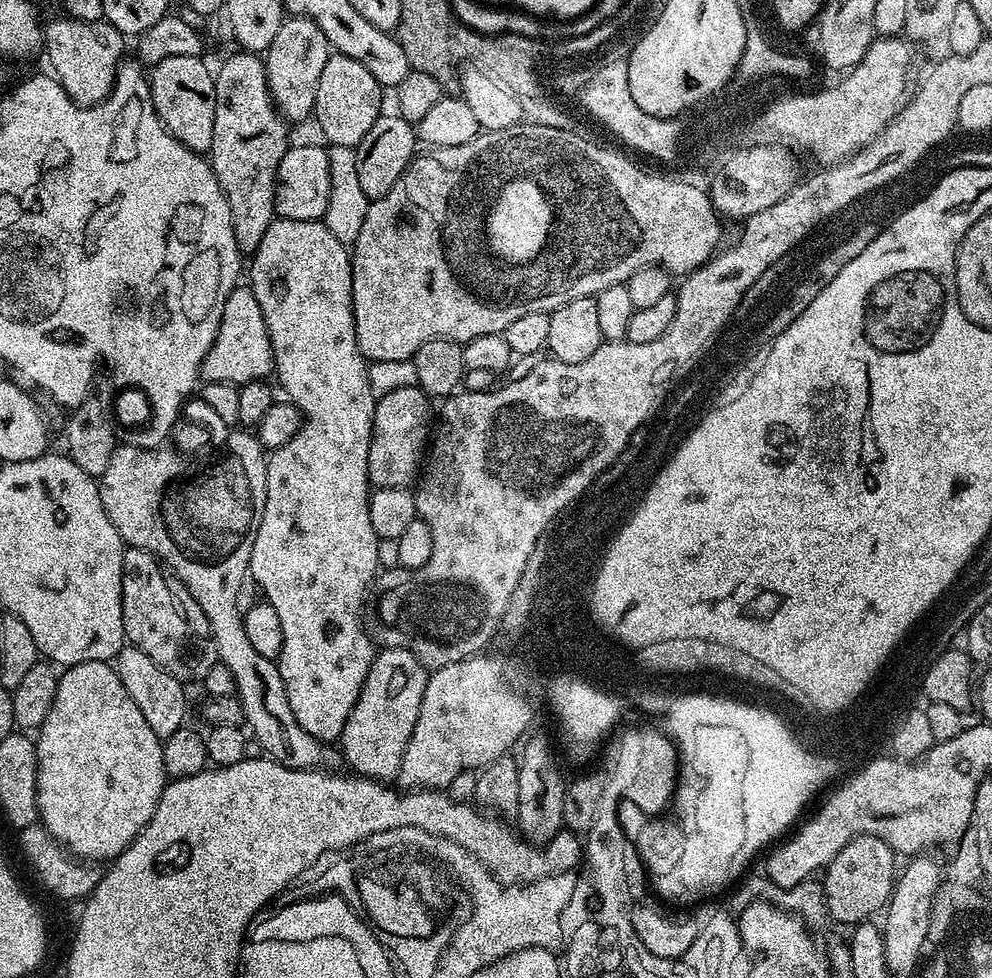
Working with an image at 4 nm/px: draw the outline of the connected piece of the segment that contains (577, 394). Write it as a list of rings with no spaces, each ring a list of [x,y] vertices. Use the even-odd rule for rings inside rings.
[[[769,206],[766,210],[758,210],[758,214],[754,214],[753,218],[764,218],[764,222],[760,226],[762,230],[745,230],[741,227],[736,244],[730,245],[729,248],[727,246],[721,247],[716,255],[712,256],[701,268],[695,268],[693,272],[687,273],[681,279],[684,280],[681,284],[679,281],[674,292],[676,298],[674,322],[670,322],[666,334],[662,338],[658,338],[654,342],[638,342],[637,344],[629,344],[627,339],[602,342],[598,346],[598,350],[594,350],[594,354],[590,354],[590,358],[585,358],[582,362],[562,362],[551,358],[537,359],[535,361],[537,364],[525,376],[520,376],[517,380],[510,381],[509,384],[501,383],[499,386],[491,388],[489,392],[460,390],[441,403],[444,405],[441,406],[440,410],[438,408],[438,419],[435,421],[434,431],[430,436],[430,447],[427,449],[422,471],[414,484],[416,514],[419,519],[428,523],[430,534],[434,534],[434,554],[430,554],[430,562],[426,562],[426,566],[389,568],[377,575],[374,581],[376,620],[380,623],[380,640],[384,648],[410,650],[429,670],[450,666],[450,662],[458,662],[476,655],[473,648],[479,648],[480,644],[488,639],[489,632],[492,632],[492,627],[496,624],[497,617],[500,616],[501,608],[504,608],[504,603],[508,600],[509,593],[512,592],[513,584],[516,584],[516,577],[518,577],[520,568],[524,565],[524,559],[528,555],[529,549],[532,548],[537,533],[544,528],[544,524],[548,522],[552,513],[556,512],[556,508],[566,504],[568,500],[572,500],[572,497],[584,488],[588,480],[591,480],[592,476],[595,476],[596,472],[604,464],[607,464],[608,460],[612,460],[612,456],[620,451],[621,445],[624,444],[624,440],[627,439],[627,434],[631,432],[633,425],[639,424],[640,420],[648,415],[648,412],[655,407],[656,400],[663,396],[664,388],[667,388],[668,384],[676,379],[676,376],[681,376],[685,381],[691,377],[692,367],[696,363],[700,364],[713,345],[716,344],[718,337],[731,321],[736,308],[742,302],[743,295],[750,289],[750,286],[770,266],[774,265],[774,262],[777,262],[778,259],[792,250],[792,247],[786,244],[786,238],[792,238],[792,236],[786,236],[786,230],[784,230],[784,228],[788,228],[786,224],[792,226],[792,222],[794,222],[790,210],[772,210],[772,206]]]

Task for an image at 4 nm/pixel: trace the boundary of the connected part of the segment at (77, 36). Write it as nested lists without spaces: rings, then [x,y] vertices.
[[[52,20],[43,25],[44,44],[48,48],[48,64],[57,80],[70,94],[75,104],[88,108],[92,104],[101,104],[112,94],[112,84],[116,80],[116,72],[125,59],[123,36],[107,20]]]

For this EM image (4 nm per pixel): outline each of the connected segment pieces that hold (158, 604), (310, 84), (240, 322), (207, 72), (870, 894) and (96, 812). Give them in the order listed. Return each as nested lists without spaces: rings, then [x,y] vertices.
[[[125,547],[122,558],[122,622],[125,641],[131,647],[142,650],[142,654],[154,658],[154,662],[158,662],[162,670],[174,674],[181,682],[203,681],[206,670],[210,670],[210,666],[218,662],[210,622],[206,622],[202,606],[198,606],[190,590],[186,590],[184,583],[172,575],[171,571],[156,559],[153,552]]]
[[[288,16],[284,24],[274,34],[274,42],[270,42],[268,51],[263,57],[268,89],[272,101],[280,115],[289,122],[304,120],[313,115],[314,94],[318,90],[318,77],[322,75],[322,66],[326,66],[330,49],[326,34],[310,22],[310,18]]]
[[[237,286],[226,298],[226,310],[214,346],[206,354],[200,367],[200,375],[207,383],[226,383],[239,386],[251,380],[264,380],[274,372],[272,343],[266,330],[266,318],[262,318],[262,306],[254,298],[251,287]]]
[[[199,56],[166,58],[151,69],[150,83],[154,110],[168,133],[190,150],[208,154],[214,142],[216,78],[213,69],[208,69],[204,62]]]
[[[856,836],[832,859],[831,867],[823,877],[824,897],[828,899],[828,915],[840,924],[851,925],[853,922],[864,922],[876,911],[887,905],[896,884],[898,864],[897,853],[882,838],[877,836]]]
[[[102,660],[73,664],[59,673],[50,714],[46,714],[40,724],[38,735],[34,743],[39,823],[73,857],[85,862],[115,860],[138,838],[150,818],[154,818],[158,798],[164,793],[166,773],[161,737],[150,730],[146,718],[142,718],[142,710],[138,710],[134,698],[126,694],[126,686],[122,686],[115,667]]]

